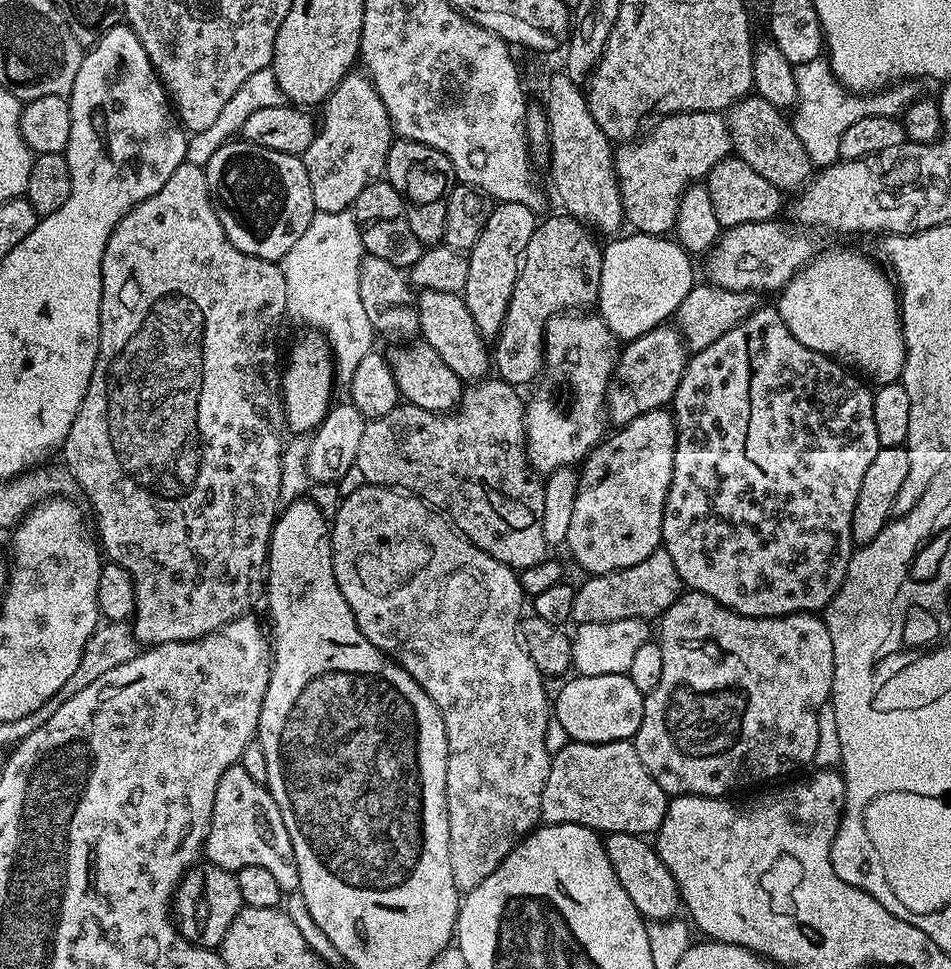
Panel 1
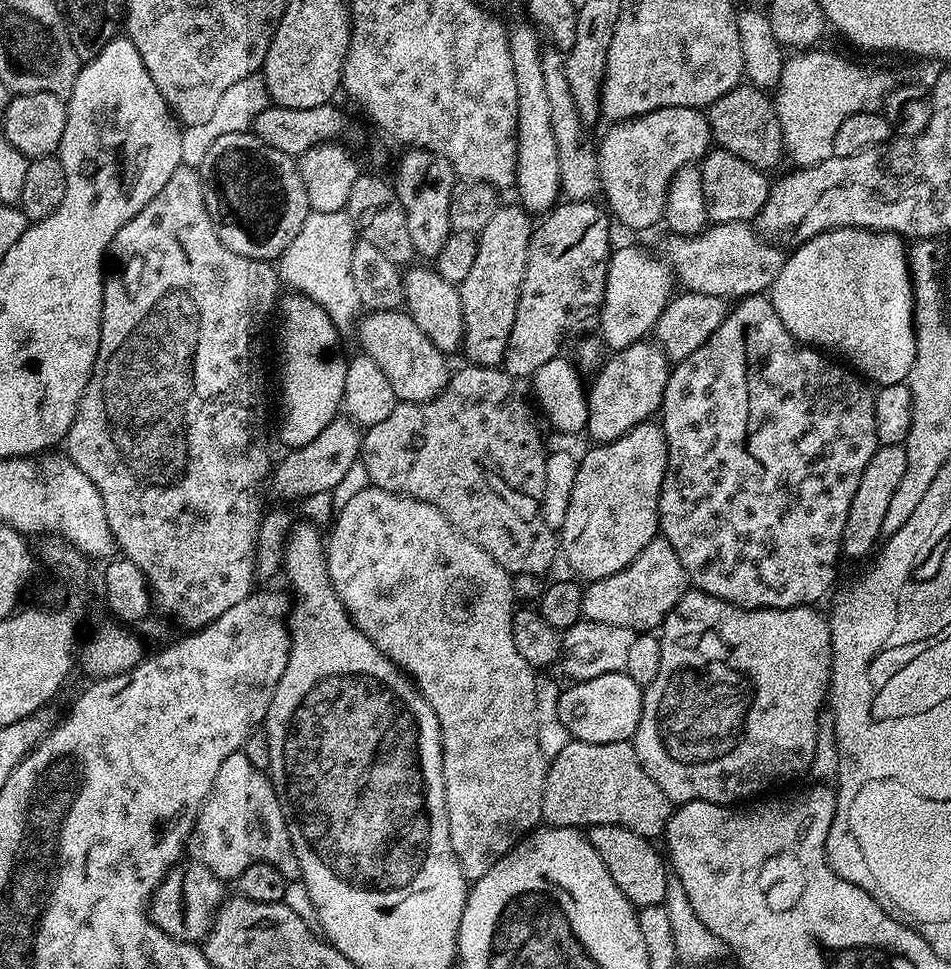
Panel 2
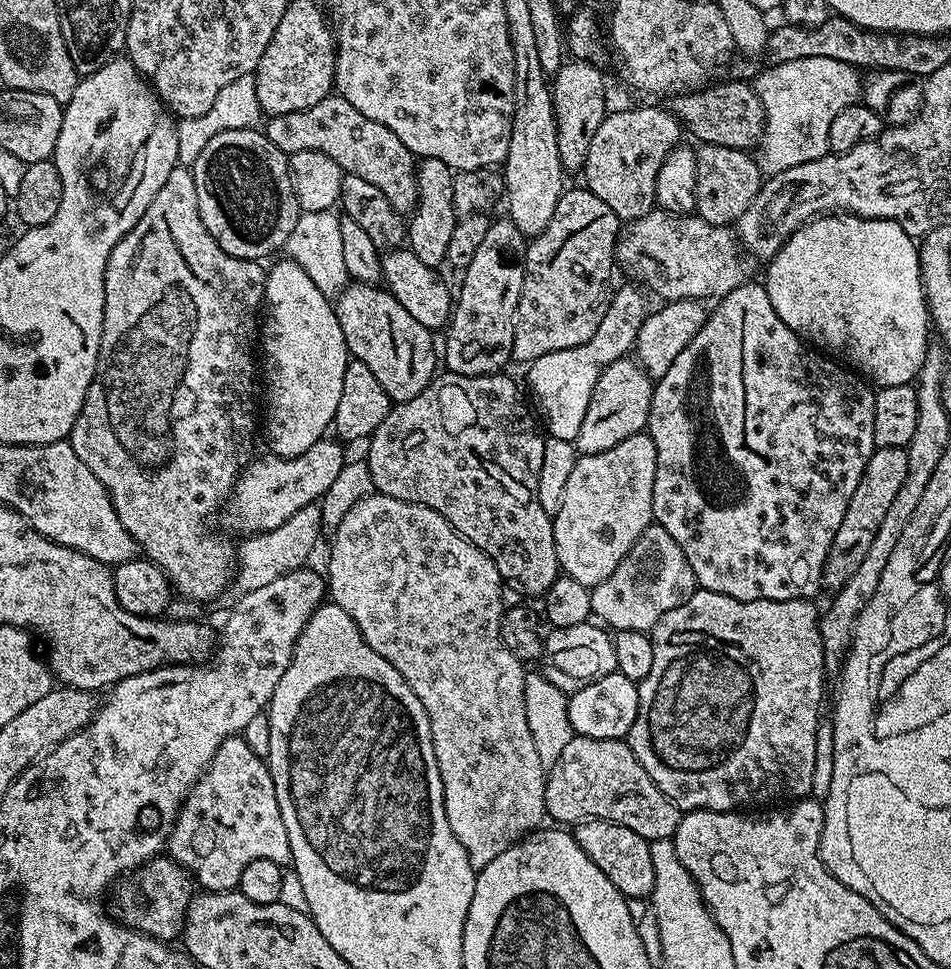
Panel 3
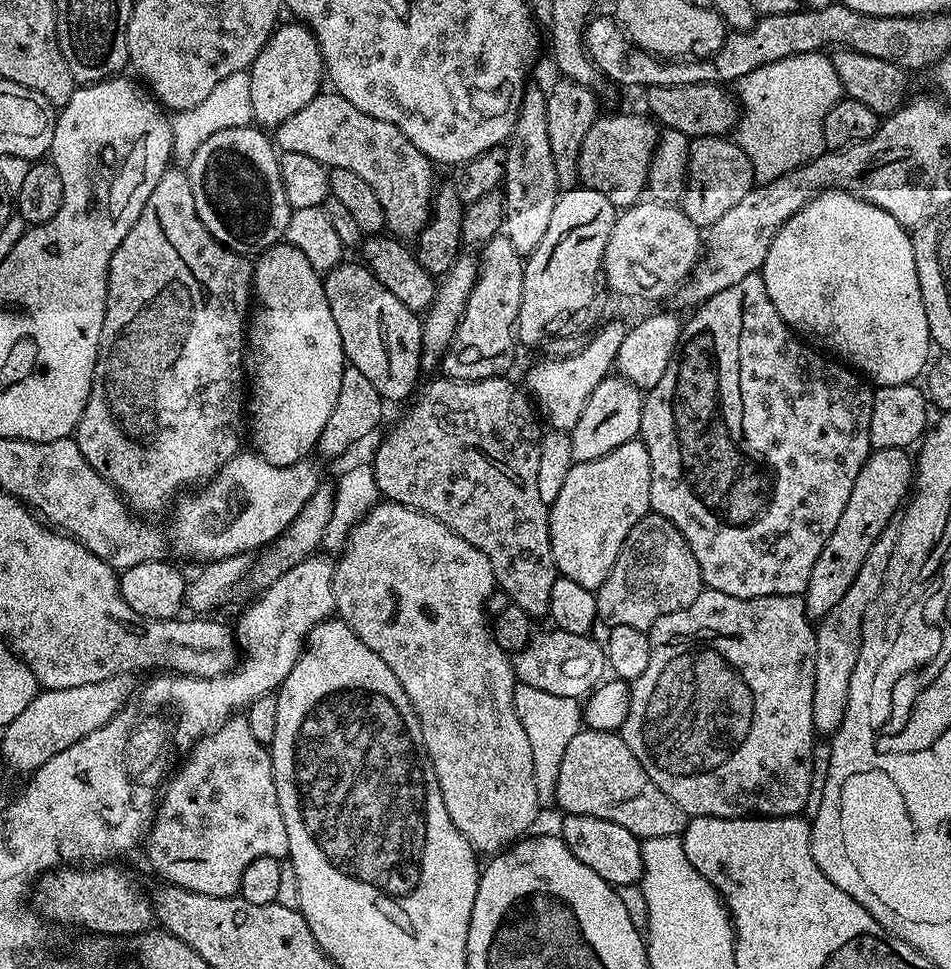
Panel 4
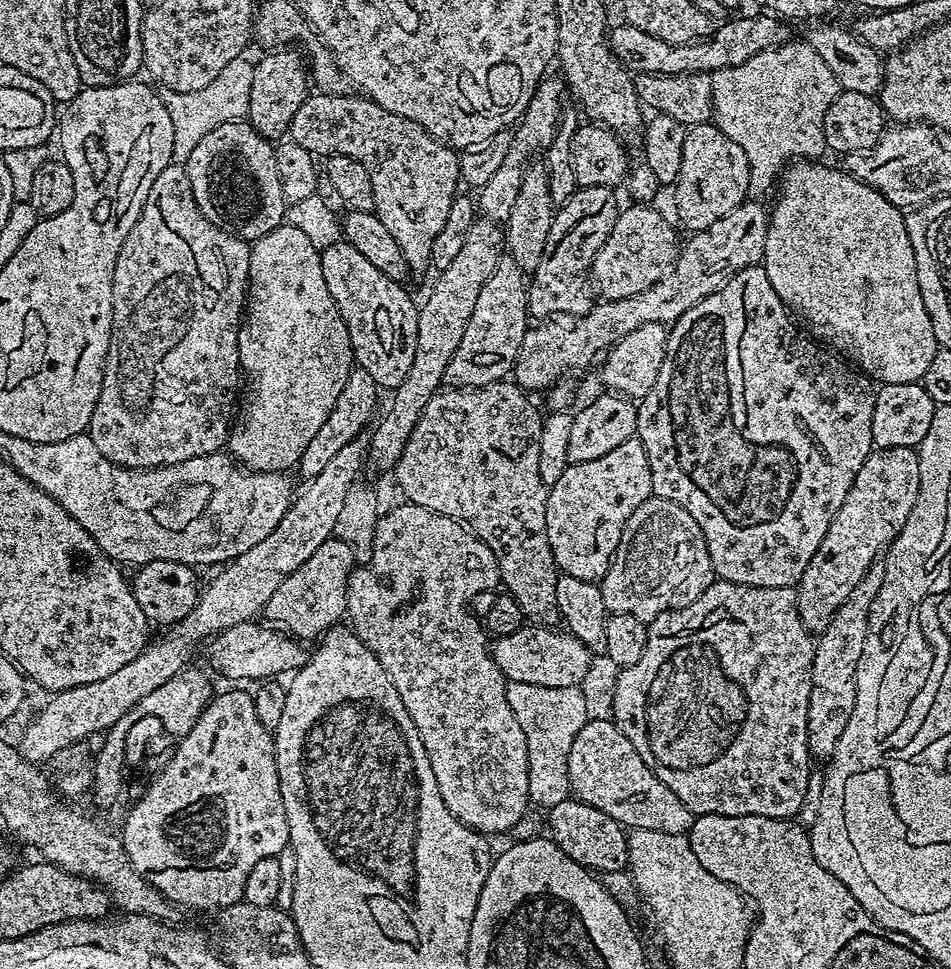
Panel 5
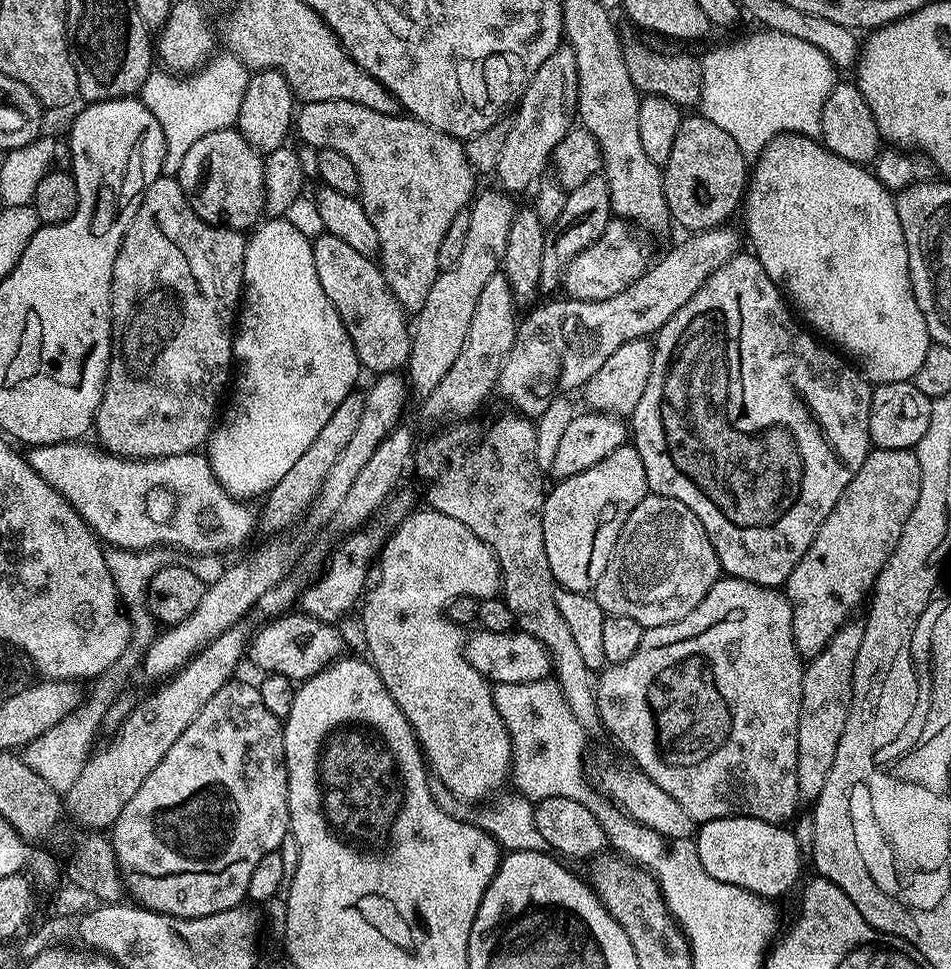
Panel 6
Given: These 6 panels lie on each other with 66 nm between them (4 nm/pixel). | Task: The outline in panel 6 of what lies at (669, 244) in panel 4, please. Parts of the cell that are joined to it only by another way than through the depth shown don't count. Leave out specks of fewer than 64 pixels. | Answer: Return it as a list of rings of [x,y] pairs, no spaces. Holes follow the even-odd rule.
[[[613,218],[609,220],[606,230],[600,235],[600,240],[573,258],[568,264],[568,270],[562,281],[563,287],[565,289],[568,287],[567,295],[571,299],[601,300],[602,298],[614,298],[614,294],[622,294],[622,290],[626,290],[626,286],[630,286],[641,274],[648,271],[650,267],[648,248],[644,245],[643,238],[632,228],[635,227],[629,226],[623,219]]]

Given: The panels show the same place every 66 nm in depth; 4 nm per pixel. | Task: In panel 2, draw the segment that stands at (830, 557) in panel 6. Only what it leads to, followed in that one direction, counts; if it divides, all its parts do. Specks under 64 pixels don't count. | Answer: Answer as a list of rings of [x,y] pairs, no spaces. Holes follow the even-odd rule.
[[[880,444],[870,462],[866,462],[866,470],[862,470],[862,482],[858,482],[854,502],[850,502],[850,514],[846,514],[846,530],[842,530],[840,550],[847,559],[849,556],[852,560],[860,560],[877,547],[887,506],[894,490],[898,490],[898,482],[902,482],[902,474],[906,474],[906,450],[903,444]]]

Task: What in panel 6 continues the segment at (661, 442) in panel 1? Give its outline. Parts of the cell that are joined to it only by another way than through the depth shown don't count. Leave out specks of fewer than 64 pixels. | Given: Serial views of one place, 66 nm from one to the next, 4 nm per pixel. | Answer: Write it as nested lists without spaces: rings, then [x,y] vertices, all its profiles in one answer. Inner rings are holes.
[[[626,442],[621,448],[602,458],[602,462],[590,466],[590,470],[582,470],[582,474],[574,474],[553,485],[545,495],[542,514],[542,530],[546,542],[546,558],[550,558],[550,570],[559,587],[591,593],[598,578],[602,578],[602,570],[606,570],[610,562],[612,551],[618,542],[618,534],[630,510],[634,510],[634,506],[638,506],[638,502],[642,502],[642,498],[649,495],[646,466],[642,466],[642,458],[636,447]]]

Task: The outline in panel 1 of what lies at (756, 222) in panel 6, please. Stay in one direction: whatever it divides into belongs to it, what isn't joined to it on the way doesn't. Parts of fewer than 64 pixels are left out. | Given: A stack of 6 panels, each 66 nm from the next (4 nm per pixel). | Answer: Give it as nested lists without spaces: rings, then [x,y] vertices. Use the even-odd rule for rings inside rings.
[[[856,248],[817,251],[779,293],[778,311],[790,334],[802,346],[832,357],[879,386],[899,381],[904,365],[904,339],[895,283],[873,260]]]

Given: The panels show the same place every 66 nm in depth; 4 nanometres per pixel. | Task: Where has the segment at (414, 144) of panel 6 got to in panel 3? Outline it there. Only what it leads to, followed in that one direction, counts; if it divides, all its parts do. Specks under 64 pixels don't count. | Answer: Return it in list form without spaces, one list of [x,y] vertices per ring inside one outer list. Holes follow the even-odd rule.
[[[338,94],[322,98],[318,106],[301,112],[267,117],[262,131],[283,152],[321,152],[334,158],[347,175],[366,178],[366,182],[378,186],[378,190],[390,198],[390,206],[394,206],[396,212],[408,214],[416,207],[417,157],[394,130],[366,118],[366,114],[358,114],[358,110]]]

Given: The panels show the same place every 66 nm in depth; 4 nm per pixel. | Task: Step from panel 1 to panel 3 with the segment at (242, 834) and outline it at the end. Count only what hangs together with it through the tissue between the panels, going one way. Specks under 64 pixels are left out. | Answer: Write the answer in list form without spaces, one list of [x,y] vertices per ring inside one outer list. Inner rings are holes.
[[[243,735],[228,736],[214,754],[200,780],[192,787],[166,845],[166,852],[177,864],[192,873],[195,883],[209,892],[230,892],[239,885],[242,870],[254,862],[254,858],[270,858],[281,866],[290,860],[288,831],[282,822],[282,814],[276,797],[276,787],[272,781],[272,769],[265,757],[254,754],[246,746]]]

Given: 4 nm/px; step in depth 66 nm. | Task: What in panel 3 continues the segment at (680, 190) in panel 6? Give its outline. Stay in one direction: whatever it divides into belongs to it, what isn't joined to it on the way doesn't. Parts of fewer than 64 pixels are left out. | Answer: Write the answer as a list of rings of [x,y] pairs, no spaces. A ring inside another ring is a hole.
[[[700,144],[696,148],[696,161],[698,162],[696,212],[711,224],[735,225],[746,210],[746,206],[754,202],[762,183],[762,173],[755,159],[742,148]]]

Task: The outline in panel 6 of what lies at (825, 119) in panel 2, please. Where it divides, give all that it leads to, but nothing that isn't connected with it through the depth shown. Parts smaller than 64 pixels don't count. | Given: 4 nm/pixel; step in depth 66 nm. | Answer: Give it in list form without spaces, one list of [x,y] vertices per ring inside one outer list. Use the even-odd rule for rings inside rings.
[[[759,31],[749,40],[708,52],[700,60],[702,94],[699,111],[707,120],[714,122],[714,126],[722,126],[722,130],[726,130],[726,134],[738,142],[738,150],[742,150],[745,158],[759,157],[772,140],[785,134],[819,137],[822,106],[826,106],[830,90],[838,83],[837,69],[830,58],[818,50],[818,46],[810,46],[810,42],[802,42],[802,38],[794,38],[790,34]]]

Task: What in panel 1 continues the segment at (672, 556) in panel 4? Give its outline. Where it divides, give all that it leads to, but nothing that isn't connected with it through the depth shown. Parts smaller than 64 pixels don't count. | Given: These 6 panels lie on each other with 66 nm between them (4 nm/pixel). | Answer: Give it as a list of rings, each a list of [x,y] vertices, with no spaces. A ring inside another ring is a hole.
[[[663,550],[650,554],[638,566],[607,572],[601,576],[589,575],[584,585],[579,585],[574,594],[573,625],[590,622],[618,622],[622,618],[651,621],[663,616],[665,610],[682,595],[682,585],[674,558]]]

